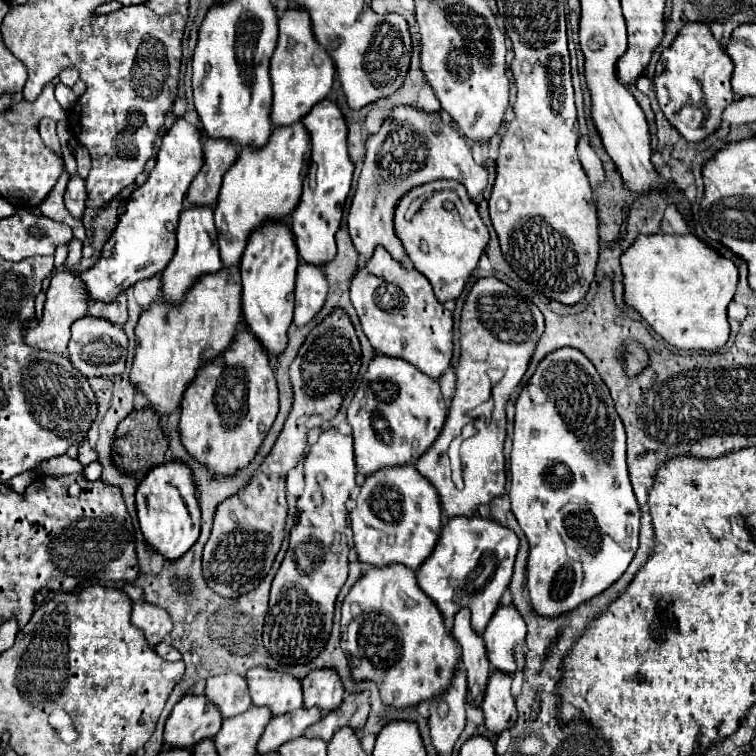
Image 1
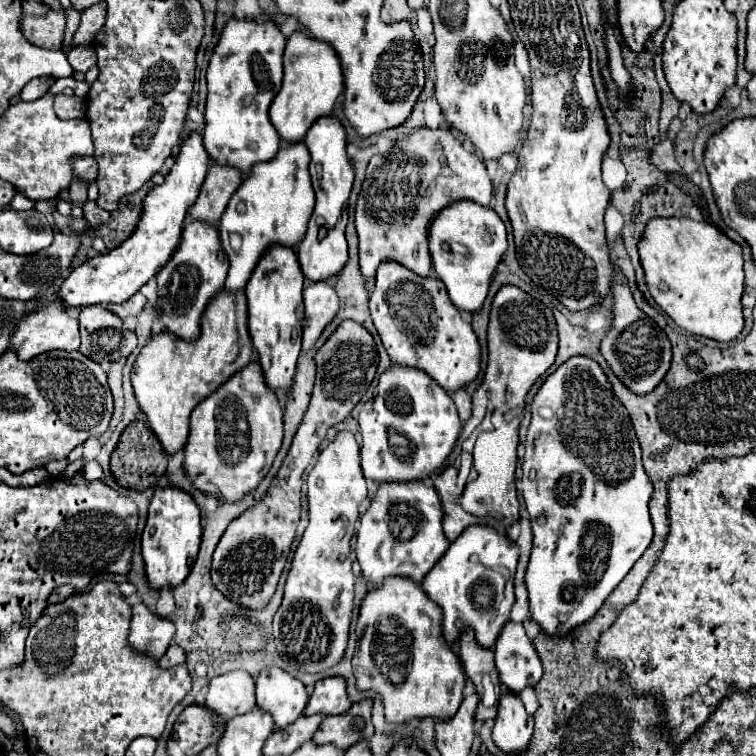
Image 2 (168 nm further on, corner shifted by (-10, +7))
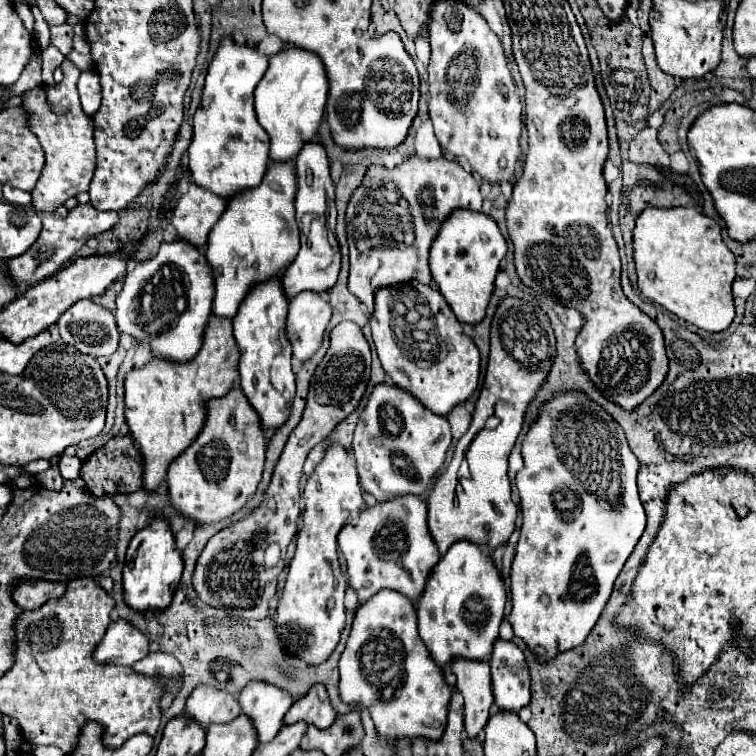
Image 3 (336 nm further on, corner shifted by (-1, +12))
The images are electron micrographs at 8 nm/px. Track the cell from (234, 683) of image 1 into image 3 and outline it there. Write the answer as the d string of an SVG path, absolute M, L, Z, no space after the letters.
M200 684L188 696L186 712L202 728L208 728L214 722L224 724L234 720L238 714L242 714L242 708L238 704L238 696L230 694L228 690Z

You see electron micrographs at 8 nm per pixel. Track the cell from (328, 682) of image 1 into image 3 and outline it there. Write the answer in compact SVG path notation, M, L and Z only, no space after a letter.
M314 684L300 700L296 700L290 706L284 724L294 724L298 720L304 720L306 724L328 728L334 722L334 718L336 718L336 710L330 704L324 684Z

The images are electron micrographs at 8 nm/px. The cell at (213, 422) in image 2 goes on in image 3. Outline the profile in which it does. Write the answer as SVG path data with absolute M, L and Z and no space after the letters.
M236 384L226 396L212 398L206 404L206 420L196 436L196 440L170 464L168 468L168 490L172 504L188 518L196 520L198 524L214 524L222 518L232 516L236 510L240 510L248 496L256 492L256 486L262 478L264 468L264 454L266 454L266 434L262 428L262 420L254 408L250 408L250 402L246 396L242 396L242 388Z

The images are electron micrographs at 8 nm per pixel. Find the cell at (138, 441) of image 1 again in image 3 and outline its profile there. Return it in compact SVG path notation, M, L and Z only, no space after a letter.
M116 436L112 438L112 442L104 444L102 448L98 448L88 460L86 464L82 464L82 472L80 478L84 480L86 488L94 494L94 496L104 496L104 494L130 494L142 488L142 454L138 450L138 446L134 444L132 436Z

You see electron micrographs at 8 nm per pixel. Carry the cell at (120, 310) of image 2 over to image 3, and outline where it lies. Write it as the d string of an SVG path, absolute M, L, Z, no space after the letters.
M118 280L118 282L114 282L102 296L94 296L92 298L92 302L96 302L96 304L100 304L100 306L104 306L104 308L108 308L108 310L114 310L114 304L116 304L116 296L122 292L122 282Z

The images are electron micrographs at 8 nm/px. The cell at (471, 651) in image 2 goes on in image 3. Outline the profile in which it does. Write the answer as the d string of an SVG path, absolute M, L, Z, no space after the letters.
M454 658L452 672L456 674L456 688L464 696L464 728L470 738L478 736L490 716L494 702L490 688L490 666L486 660Z

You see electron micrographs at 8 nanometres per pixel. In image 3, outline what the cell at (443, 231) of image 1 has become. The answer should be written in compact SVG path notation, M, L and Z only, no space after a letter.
M454 210L440 226L430 246L430 272L448 306L464 324L476 324L484 318L494 288L500 260L506 256L506 240L496 222L474 210Z

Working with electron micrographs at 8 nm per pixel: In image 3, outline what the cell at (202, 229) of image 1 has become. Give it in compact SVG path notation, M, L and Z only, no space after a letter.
M186 240L162 242L156 258L146 260L144 264L136 264L132 270L128 270L124 288L116 300L116 324L122 332L132 334L136 340L148 340L154 356L170 358L172 362L188 362L202 346L204 326L208 322L208 316L212 314L212 298L214 276L204 252Z

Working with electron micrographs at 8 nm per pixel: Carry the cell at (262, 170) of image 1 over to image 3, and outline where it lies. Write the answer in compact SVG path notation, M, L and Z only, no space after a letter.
M270 162L262 182L254 188L246 188L246 192L234 194L224 214L210 230L206 258L216 278L216 296L212 306L216 316L232 318L254 282L280 276L298 254L300 238L298 224L294 220L296 184L294 162Z

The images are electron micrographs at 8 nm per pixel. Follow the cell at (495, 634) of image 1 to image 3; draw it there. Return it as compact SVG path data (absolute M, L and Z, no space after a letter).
M498 638L490 656L494 702L500 710L518 712L530 702L530 672L514 640Z

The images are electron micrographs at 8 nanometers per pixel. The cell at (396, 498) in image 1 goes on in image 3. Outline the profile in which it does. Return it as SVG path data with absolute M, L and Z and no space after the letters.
M394 496L376 506L364 508L354 522L348 522L338 534L338 546L346 558L350 586L366 602L382 588L398 590L410 600L420 598L424 582L438 562L440 552L428 532L428 508L420 496Z

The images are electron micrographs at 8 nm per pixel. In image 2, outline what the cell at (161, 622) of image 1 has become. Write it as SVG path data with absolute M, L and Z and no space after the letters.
M143 603L133 607L131 629L129 629L129 645L133 651L147 655L151 659L163 657L171 639L175 635L175 625L169 619L161 619L153 615Z

